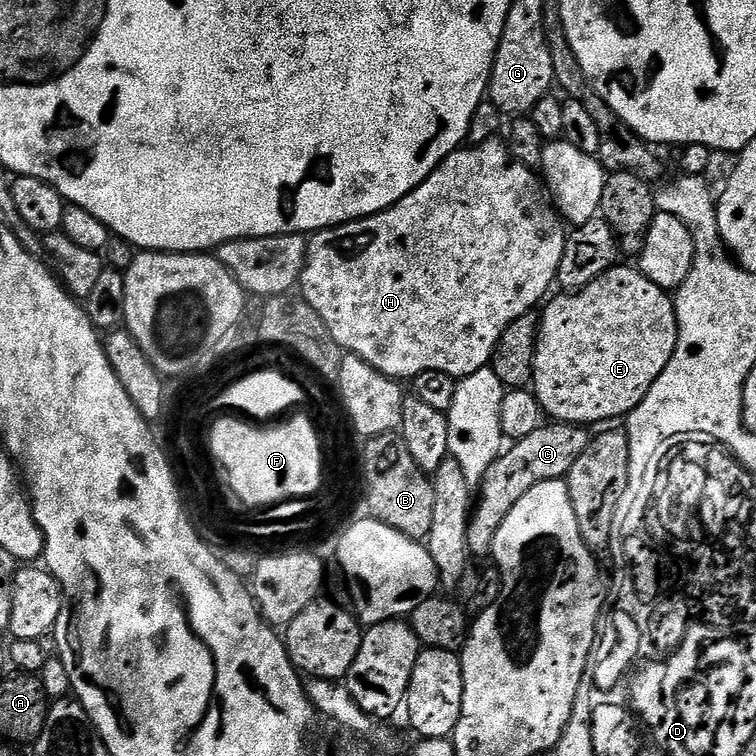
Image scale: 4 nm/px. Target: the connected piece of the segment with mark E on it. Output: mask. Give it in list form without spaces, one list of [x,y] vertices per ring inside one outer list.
[[[613,266],[609,268],[607,272],[603,272],[597,280],[587,284],[585,288],[572,290],[567,294],[560,294],[564,296],[554,297],[555,295],[553,295],[551,299],[543,305],[543,308],[545,307],[544,312],[541,311],[539,313],[540,333],[536,339],[534,374],[532,375],[530,388],[531,391],[535,392],[540,407],[544,409],[545,417],[551,418],[553,421],[561,424],[593,426],[592,424],[600,424],[603,420],[616,422],[619,416],[620,419],[627,417],[628,413],[633,412],[638,406],[638,402],[642,402],[642,398],[646,398],[650,386],[654,386],[658,374],[662,374],[662,370],[666,370],[666,366],[674,354],[676,343],[678,342],[678,322],[676,321],[676,305],[673,297],[669,295],[665,289],[654,286],[654,282],[650,282],[650,278],[646,278],[640,272],[639,267],[620,267],[621,266]]]

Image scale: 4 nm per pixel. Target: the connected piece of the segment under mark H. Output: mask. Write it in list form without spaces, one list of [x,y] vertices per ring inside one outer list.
[[[497,138],[451,152],[414,191],[406,194],[406,198],[399,200],[392,208],[315,233],[308,240],[308,253],[298,288],[305,302],[320,315],[330,330],[334,342],[338,342],[345,353],[362,358],[374,366],[374,370],[391,376],[397,382],[411,381],[426,370],[442,370],[442,374],[461,378],[489,367],[498,346],[498,338],[502,338],[506,326],[514,322],[514,318],[522,318],[522,314],[533,311],[537,307],[535,304],[539,305],[549,295],[548,287],[556,284],[565,239],[566,224],[558,218],[557,211],[550,203],[541,177],[533,169],[522,166],[522,162],[515,160],[507,143]]]

